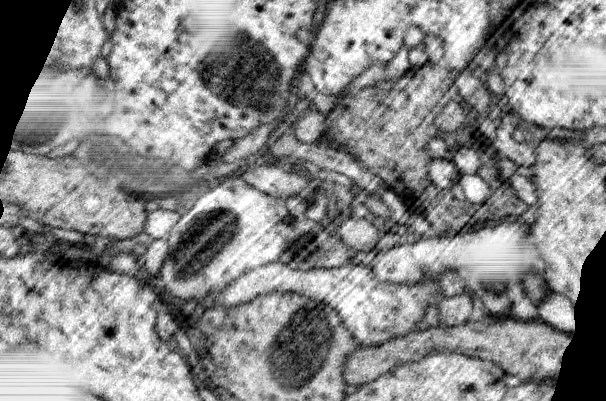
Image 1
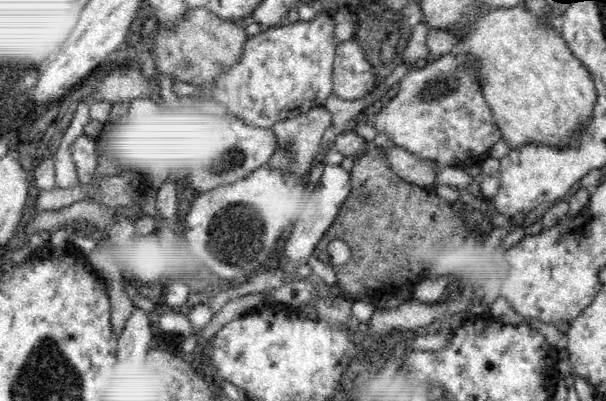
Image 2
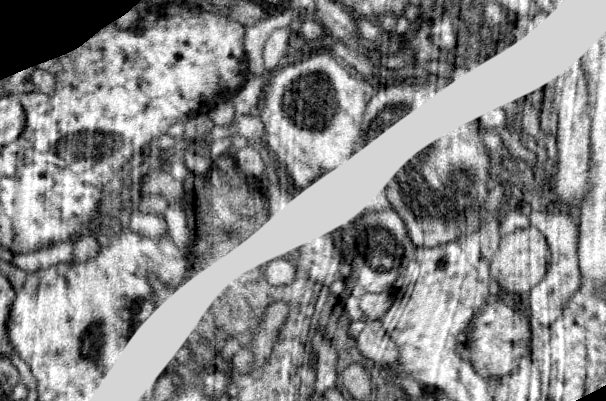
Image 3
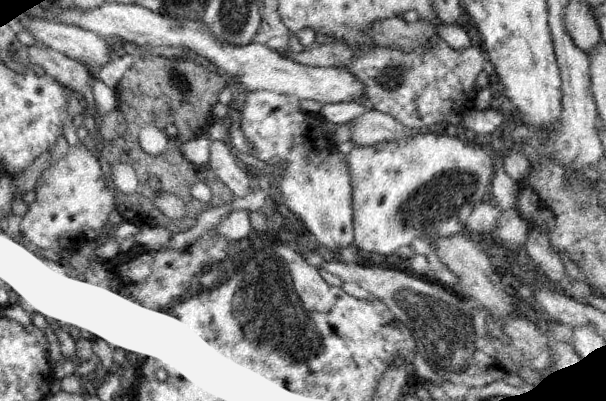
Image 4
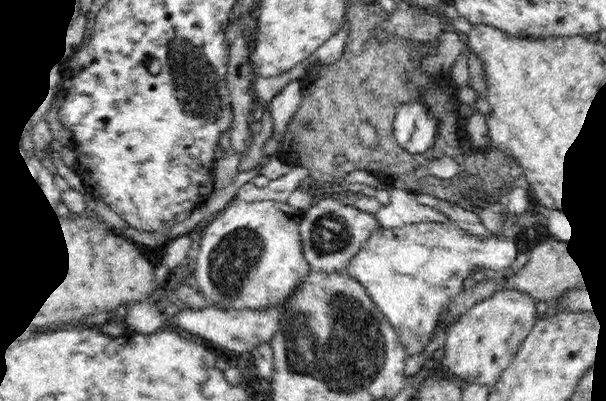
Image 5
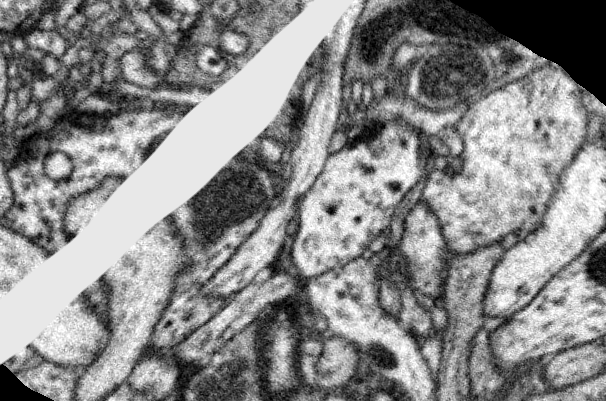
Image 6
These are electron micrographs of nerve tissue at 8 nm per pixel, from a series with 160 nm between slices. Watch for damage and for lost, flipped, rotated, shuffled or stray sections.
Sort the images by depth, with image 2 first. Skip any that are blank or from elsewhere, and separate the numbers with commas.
2, 3, 5, 1, 4, 6

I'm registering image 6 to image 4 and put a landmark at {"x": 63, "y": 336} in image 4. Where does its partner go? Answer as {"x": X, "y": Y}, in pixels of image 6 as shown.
{"x": 67, "y": 22}

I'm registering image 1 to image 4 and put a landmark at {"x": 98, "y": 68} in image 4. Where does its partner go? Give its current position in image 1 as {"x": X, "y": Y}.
{"x": 541, "y": 160}

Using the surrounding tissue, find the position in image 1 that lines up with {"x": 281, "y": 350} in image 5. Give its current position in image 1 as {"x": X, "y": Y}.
{"x": 225, "y": 324}

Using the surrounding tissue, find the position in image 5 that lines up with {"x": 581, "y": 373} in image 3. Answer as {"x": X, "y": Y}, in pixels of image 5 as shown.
{"x": 547, "y": 367}

